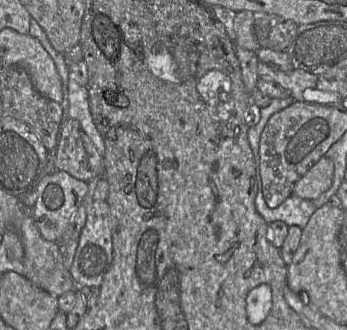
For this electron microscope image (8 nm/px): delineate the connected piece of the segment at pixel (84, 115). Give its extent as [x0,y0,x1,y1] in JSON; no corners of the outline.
[68,71,105,155]

